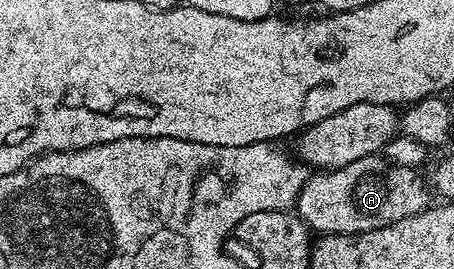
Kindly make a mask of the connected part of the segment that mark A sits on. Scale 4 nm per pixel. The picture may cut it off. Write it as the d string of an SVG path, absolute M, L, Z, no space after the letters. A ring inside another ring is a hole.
M383 154L362 157L362 161L350 161L350 165L342 165L342 169L333 171L317 170L309 174L304 187L296 199L295 214L300 216L306 226L313 232L325 235L357 235L370 229L382 229L386 225L394 225L406 217L414 217L419 211L427 211L429 188L416 179L417 172L410 167L399 167L389 163Z

